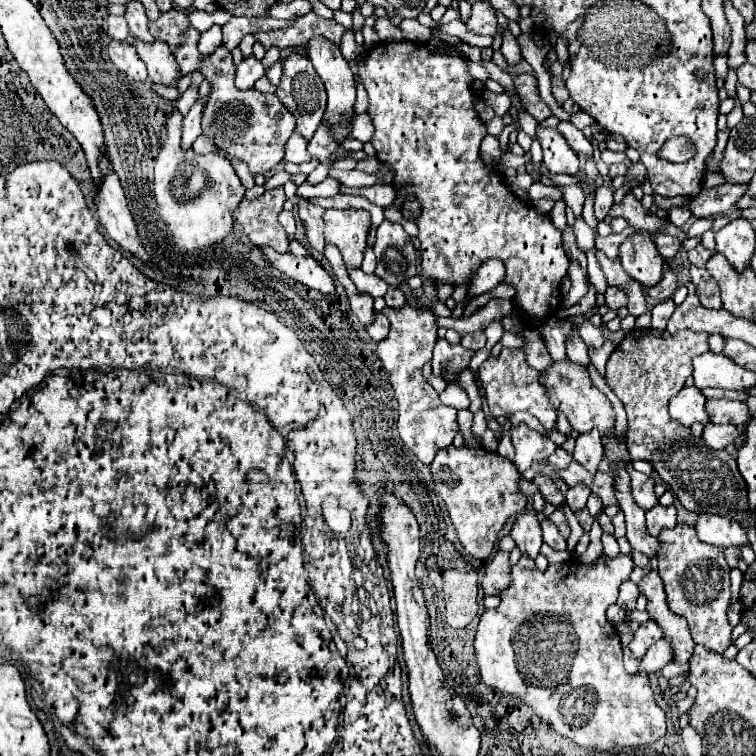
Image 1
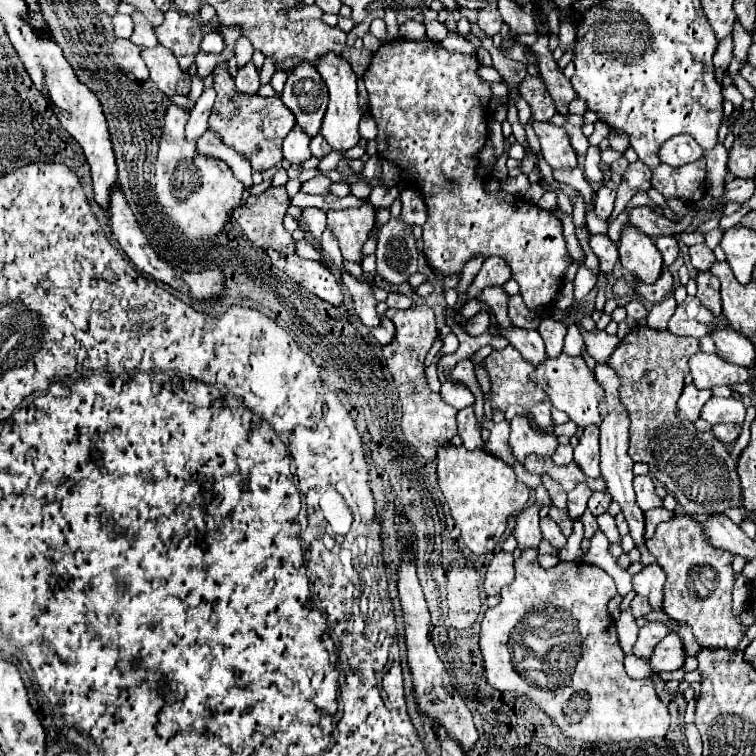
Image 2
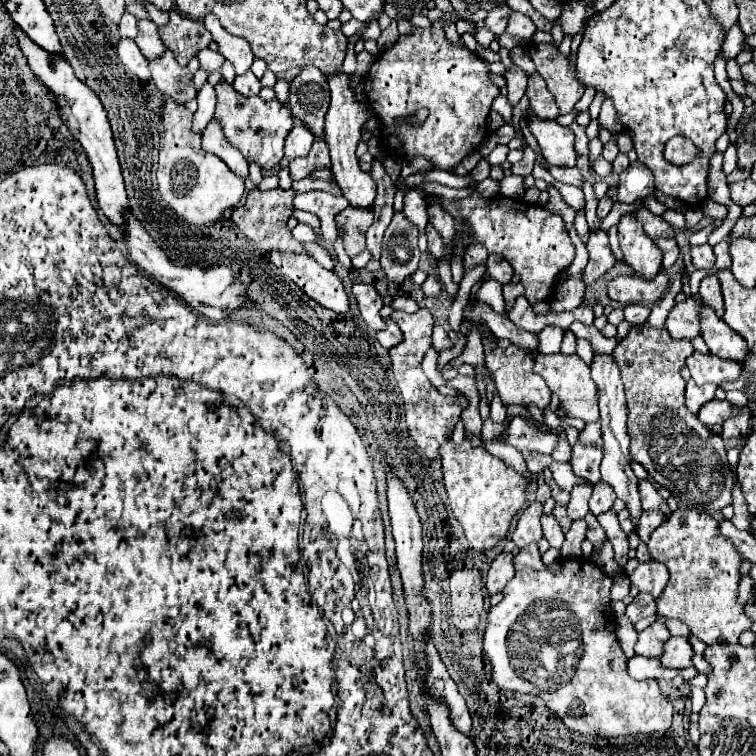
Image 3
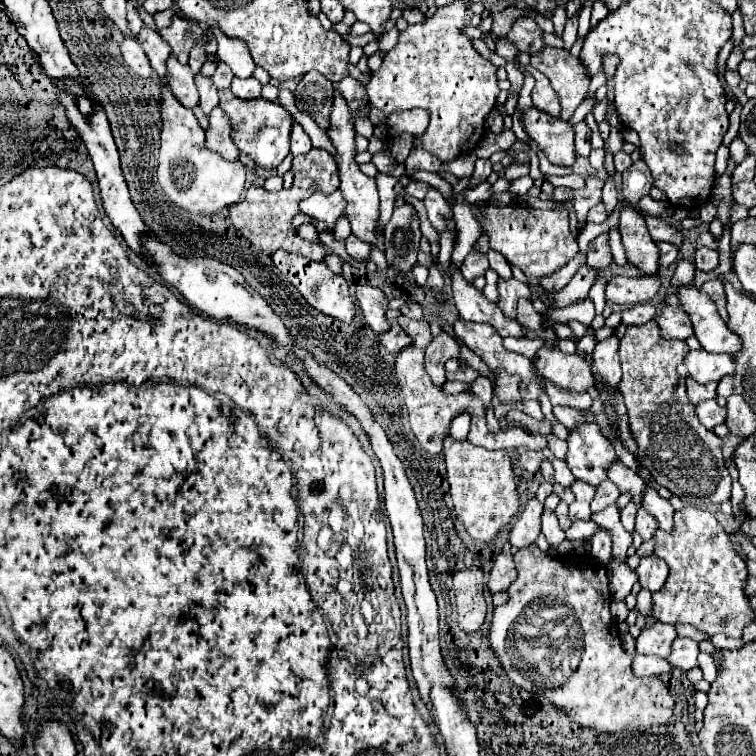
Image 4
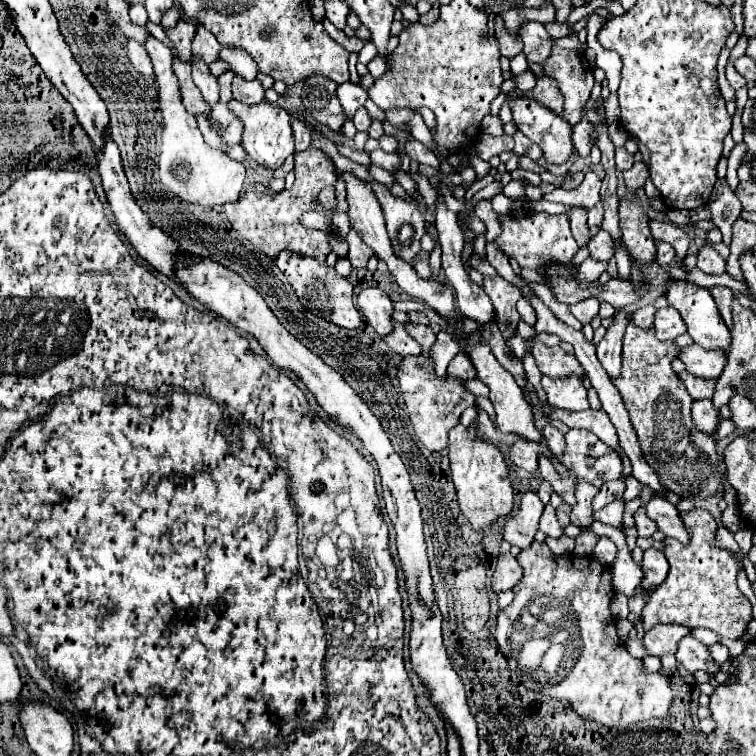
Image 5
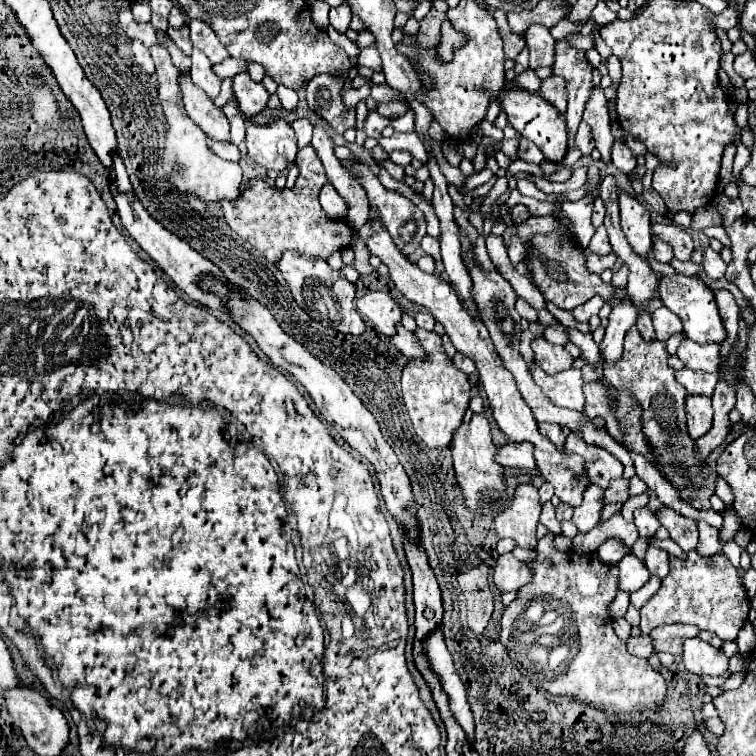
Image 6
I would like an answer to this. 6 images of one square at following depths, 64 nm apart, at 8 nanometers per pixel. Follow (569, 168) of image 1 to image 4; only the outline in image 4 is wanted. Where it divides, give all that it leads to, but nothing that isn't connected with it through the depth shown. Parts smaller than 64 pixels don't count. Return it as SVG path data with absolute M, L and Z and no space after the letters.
M528 108L522 116L522 126L532 140L538 142L546 158L556 166L572 166L576 160L574 152L574 130L562 118L550 118L538 108Z

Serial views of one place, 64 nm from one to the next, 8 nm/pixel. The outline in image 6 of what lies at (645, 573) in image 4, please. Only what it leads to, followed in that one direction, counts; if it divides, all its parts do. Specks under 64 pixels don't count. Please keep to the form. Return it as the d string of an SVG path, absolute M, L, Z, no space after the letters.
M650 546L646 552L646 558L644 558L644 564L652 576L664 578L668 574L668 552Z

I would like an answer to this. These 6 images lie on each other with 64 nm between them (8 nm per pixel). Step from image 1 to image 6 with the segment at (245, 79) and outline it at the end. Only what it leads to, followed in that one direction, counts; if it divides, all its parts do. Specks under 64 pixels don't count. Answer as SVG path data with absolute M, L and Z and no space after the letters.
M240 72L234 76L234 96L240 110L244 110L248 116L256 116L266 108L270 94L260 82L254 82L246 72Z

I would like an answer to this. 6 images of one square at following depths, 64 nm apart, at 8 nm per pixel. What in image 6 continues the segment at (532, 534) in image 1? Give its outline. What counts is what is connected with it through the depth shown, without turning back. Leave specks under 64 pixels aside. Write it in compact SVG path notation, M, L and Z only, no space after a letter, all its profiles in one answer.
M520 484L514 500L506 500L494 520L498 538L512 538L520 548L534 548L541 510L538 488Z

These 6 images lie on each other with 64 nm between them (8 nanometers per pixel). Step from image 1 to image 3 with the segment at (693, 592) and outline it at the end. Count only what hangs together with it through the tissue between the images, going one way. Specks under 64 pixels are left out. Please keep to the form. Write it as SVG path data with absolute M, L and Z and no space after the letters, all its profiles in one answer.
M678 508L652 532L648 552L670 572L662 596L656 600L658 614L682 620L706 646L738 644L740 634L752 626L752 620L744 616L742 606L736 602L736 586L740 580L738 566L742 558L732 542L720 536L718 522L698 510Z

